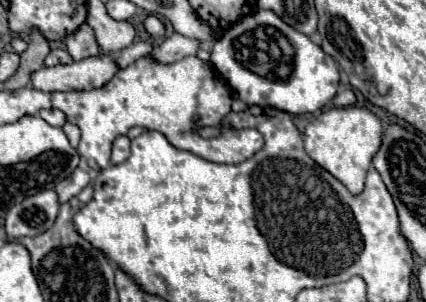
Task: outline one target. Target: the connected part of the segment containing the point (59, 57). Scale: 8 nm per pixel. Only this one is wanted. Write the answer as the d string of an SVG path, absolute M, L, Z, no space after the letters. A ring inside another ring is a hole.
M52 50L46 58L46 66L58 66L58 64L70 64L72 56L66 50Z

